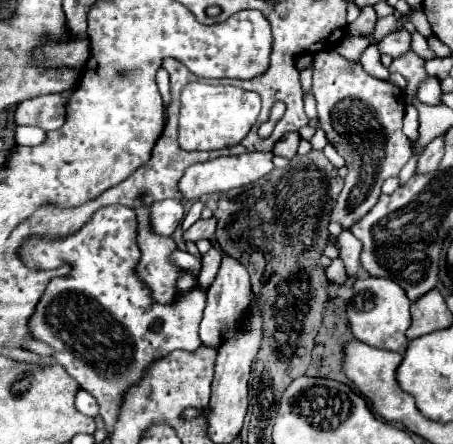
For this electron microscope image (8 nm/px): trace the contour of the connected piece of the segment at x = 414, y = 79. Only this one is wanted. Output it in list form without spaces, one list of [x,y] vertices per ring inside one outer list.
[[[409,50],[409,54],[403,54],[401,58],[395,58],[389,66],[391,72],[399,72],[401,76],[405,76],[407,80],[407,100],[415,96],[417,86],[427,78],[427,72],[423,68],[423,58],[419,58],[413,50]]]

